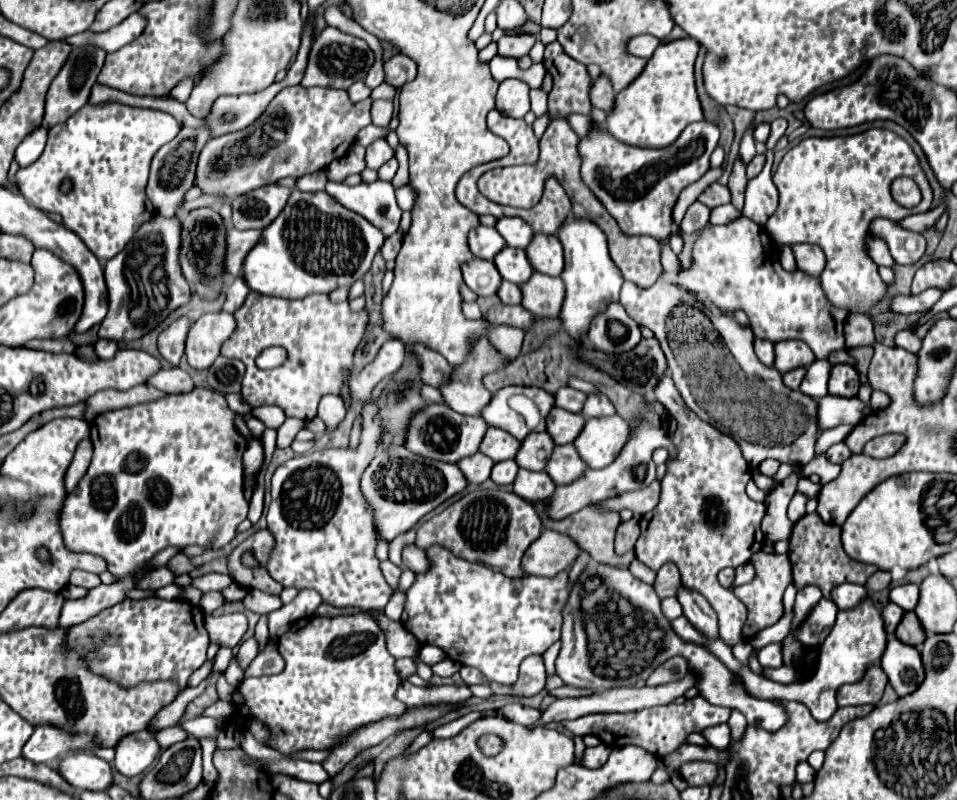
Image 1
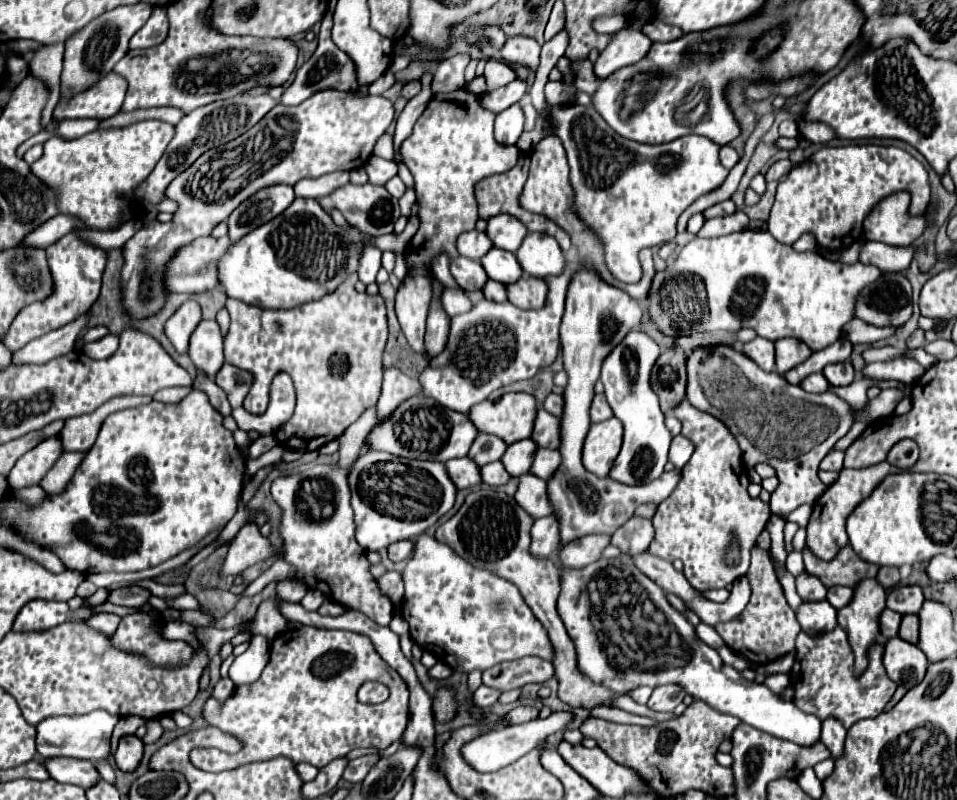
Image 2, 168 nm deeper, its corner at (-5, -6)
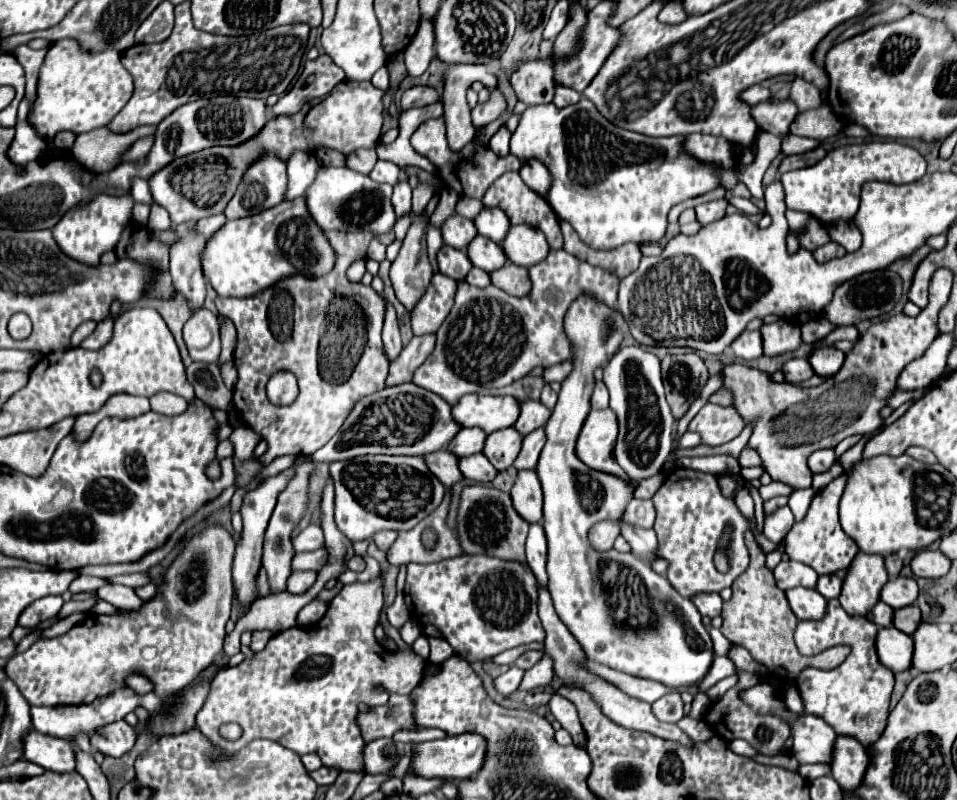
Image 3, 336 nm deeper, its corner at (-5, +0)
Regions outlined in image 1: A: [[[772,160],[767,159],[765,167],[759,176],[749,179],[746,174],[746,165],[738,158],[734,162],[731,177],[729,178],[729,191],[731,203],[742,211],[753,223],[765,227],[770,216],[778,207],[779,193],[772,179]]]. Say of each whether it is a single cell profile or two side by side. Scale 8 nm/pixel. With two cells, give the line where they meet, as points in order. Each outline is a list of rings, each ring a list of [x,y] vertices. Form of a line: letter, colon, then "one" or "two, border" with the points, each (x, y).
A: two, border (749, 179), (744, 191), (742, 210)

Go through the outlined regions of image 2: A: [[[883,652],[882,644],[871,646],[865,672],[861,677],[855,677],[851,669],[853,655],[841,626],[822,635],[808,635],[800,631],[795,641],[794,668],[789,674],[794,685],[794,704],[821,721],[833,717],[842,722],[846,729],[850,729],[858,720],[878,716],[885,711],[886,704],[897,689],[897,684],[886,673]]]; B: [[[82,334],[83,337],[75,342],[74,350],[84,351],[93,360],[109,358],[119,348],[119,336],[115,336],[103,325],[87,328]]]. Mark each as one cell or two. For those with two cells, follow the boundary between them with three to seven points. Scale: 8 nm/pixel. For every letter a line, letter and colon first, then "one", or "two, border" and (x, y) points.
A: one
B: two, border (110, 333), (87, 343), (82, 349)

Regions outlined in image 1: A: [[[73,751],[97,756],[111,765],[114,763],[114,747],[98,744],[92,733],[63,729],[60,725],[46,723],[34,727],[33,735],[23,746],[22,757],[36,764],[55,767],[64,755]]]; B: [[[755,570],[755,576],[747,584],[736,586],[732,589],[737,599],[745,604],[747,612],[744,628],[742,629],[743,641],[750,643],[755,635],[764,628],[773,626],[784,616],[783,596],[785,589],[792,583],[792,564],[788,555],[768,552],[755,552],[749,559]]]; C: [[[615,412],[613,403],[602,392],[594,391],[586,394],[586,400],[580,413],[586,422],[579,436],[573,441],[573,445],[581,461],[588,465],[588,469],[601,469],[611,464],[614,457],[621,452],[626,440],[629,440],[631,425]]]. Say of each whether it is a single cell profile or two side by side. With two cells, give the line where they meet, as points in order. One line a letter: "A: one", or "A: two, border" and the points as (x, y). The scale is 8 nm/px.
A: one
B: one
C: two, border (616, 413), (601, 416), (586, 419)

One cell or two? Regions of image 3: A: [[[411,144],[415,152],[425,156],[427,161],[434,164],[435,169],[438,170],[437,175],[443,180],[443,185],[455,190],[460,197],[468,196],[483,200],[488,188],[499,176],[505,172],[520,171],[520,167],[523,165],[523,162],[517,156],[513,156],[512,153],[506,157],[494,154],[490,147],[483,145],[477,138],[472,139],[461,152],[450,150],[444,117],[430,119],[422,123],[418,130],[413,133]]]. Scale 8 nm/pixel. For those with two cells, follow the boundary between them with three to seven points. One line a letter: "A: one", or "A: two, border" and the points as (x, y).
A: one

